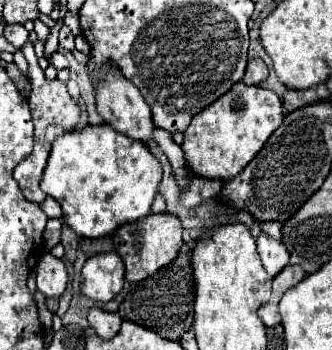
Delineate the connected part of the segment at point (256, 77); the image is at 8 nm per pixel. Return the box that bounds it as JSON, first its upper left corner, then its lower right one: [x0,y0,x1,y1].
[243,59,267,85]

